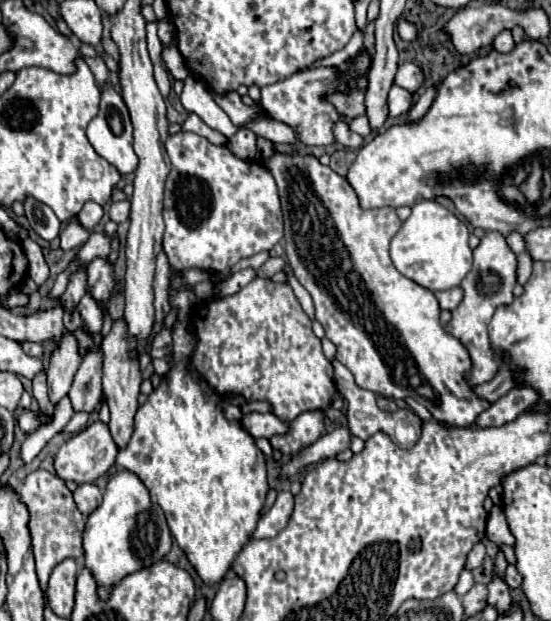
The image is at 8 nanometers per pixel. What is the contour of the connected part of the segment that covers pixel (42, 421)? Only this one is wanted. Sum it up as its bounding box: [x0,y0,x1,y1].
[17,408,51,434]

